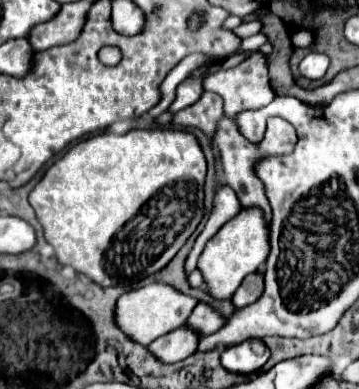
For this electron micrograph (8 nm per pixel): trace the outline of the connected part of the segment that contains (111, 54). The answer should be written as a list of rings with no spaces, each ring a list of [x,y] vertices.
[[[103,47],[99,51],[99,61],[103,65],[117,65],[121,61],[121,51],[117,47]]]

